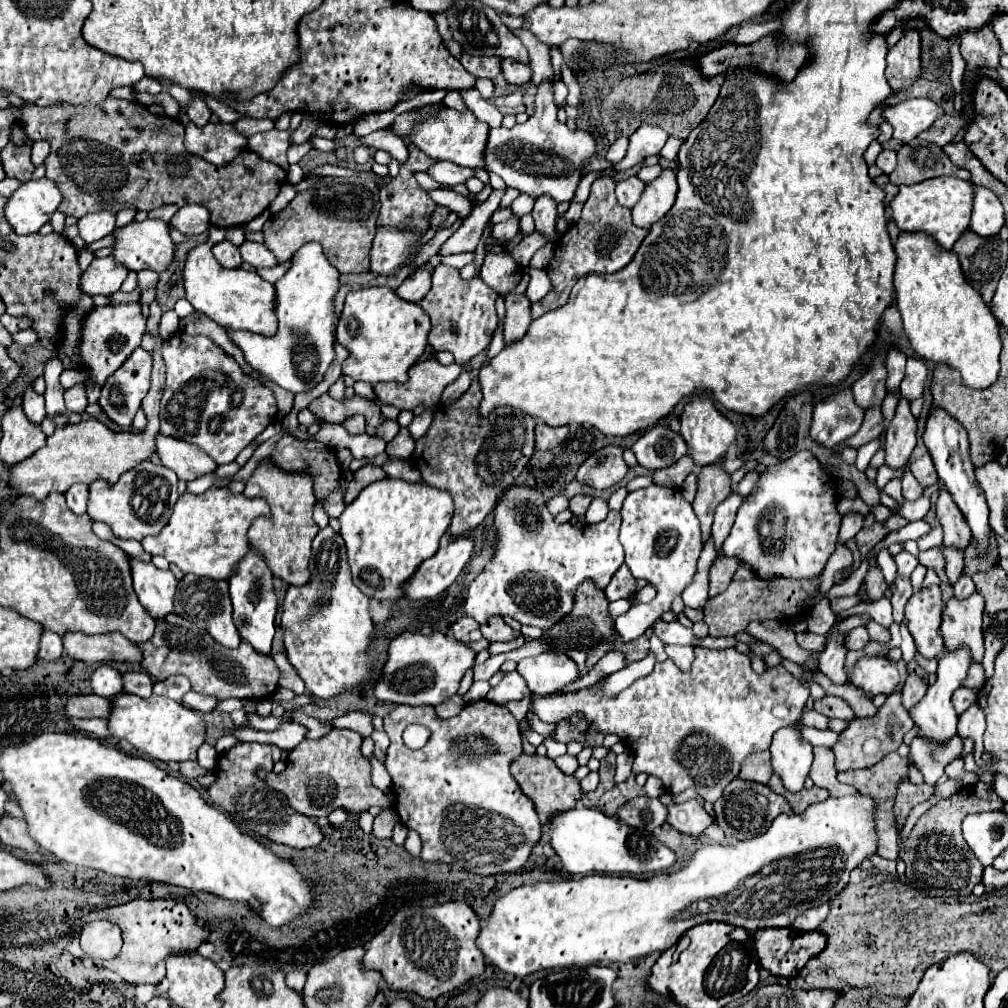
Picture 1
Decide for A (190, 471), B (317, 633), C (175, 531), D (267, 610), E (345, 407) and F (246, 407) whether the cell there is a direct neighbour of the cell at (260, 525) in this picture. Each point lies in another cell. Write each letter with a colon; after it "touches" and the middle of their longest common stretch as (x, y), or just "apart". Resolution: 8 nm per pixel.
A: apart
B: touches (308, 562)
C: touches (257, 517)
D: touches (263, 560)
E: apart
F: apart

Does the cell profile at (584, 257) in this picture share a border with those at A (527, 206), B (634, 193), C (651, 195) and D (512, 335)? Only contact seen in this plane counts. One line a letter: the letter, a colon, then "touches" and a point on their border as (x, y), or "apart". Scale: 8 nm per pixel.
A: apart
B: touches (618, 200)
C: touches (635, 224)
D: touches (530, 312)

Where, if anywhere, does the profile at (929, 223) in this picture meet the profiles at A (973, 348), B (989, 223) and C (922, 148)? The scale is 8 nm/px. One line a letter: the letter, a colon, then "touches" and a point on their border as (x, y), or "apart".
A: touches (930, 235)
B: touches (972, 207)
C: touches (934, 178)

